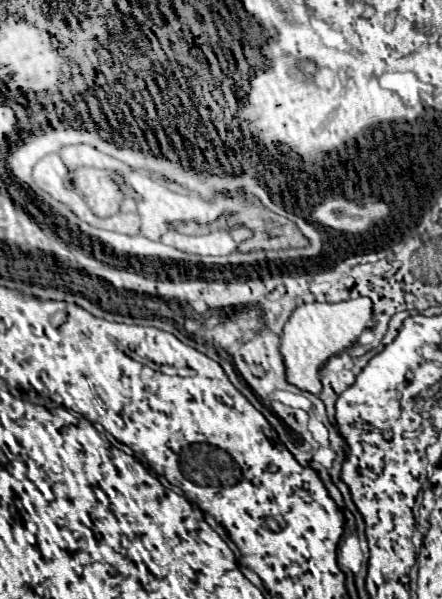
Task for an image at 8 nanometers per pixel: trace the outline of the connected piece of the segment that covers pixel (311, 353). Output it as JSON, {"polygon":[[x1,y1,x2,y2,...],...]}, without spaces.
{"polygon":[[358,297,340,303,308,303,296,307,284,327,280,343,288,381,304,391,318,395,322,391,322,383,318,379,320,367,332,355,350,347,368,327,370,321,372,321,372,301,368,297]]}

